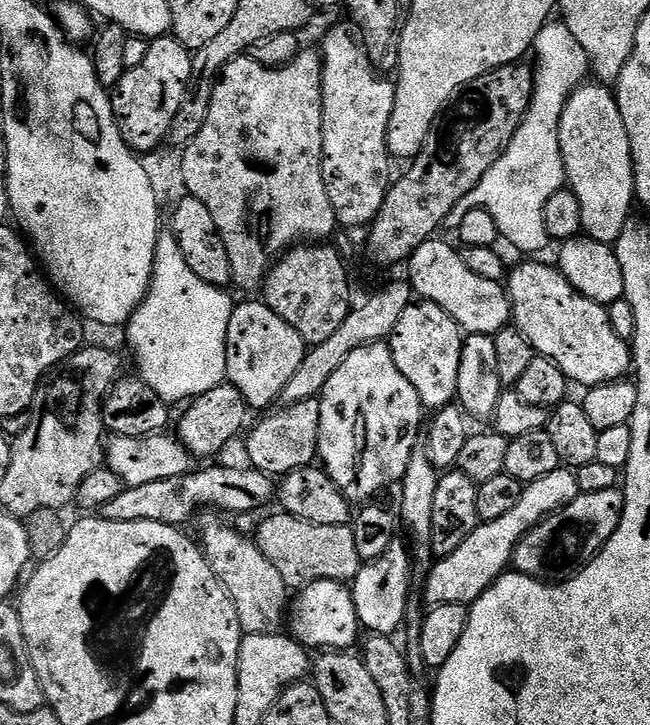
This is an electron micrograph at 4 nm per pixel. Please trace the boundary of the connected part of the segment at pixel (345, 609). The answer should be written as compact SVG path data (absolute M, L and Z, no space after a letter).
M319 580L301 589L297 596L288 616L288 626L295 639L310 650L345 651L353 647L362 627L351 589L343 581Z

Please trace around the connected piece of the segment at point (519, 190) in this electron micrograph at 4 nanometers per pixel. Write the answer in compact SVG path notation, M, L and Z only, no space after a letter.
M553 18L538 30L538 38L534 45L534 90L530 98L530 106L524 121L518 126L510 146L490 170L450 210L446 221L447 227L459 229L460 219L470 210L485 208L498 222L501 237L509 240L520 252L540 252L550 244L546 234L546 202L560 188L565 187L564 159L560 145L560 123L562 110L568 99L572 97L575 88L589 79L590 69L588 55L582 50L582 42L574 38L570 26L566 26L563 19Z

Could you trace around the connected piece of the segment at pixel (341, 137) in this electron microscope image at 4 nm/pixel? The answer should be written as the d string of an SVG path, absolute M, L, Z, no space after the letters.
M332 28L322 47L324 78L322 82L322 146L324 147L324 181L326 194L330 194L330 206L334 206L337 225L348 230L363 229L382 210L382 202L390 187L388 176L388 127L394 110L395 83L387 75L373 68L363 43L351 31Z

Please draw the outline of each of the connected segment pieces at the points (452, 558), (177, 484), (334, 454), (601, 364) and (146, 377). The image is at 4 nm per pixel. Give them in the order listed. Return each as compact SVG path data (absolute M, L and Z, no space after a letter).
M567 467L554 470L554 474L546 474L546 478L538 478L538 482L525 487L522 498L502 518L494 518L481 522L454 550L454 554L441 556L433 563L431 571L428 572L424 584L425 605L433 604L475 604L486 589L492 585L500 576L509 571L512 563L512 555L522 542L522 538L538 522L542 522L552 512L559 508L565 508L570 501L580 495L580 487L576 481L575 471Z
M243 466L244 468L204 468L201 472L190 470L185 476L178 478L166 478L158 482L149 482L142 486L134 486L133 488L125 487L118 494L118 498L106 502L106 506L102 506L99 515L103 519L110 522L162 522L163 524L175 524L184 526L184 523L197 515L196 508L199 510L215 510L221 514L229 514L228 512L256 512L259 508L264 508L268 503L273 503L274 497L278 492L278 484L273 477L268 476L264 472L257 472L251 466Z
M387 343L367 344L358 350L354 350L346 358L346 362L342 362L342 366L338 366L338 370L334 370L334 374L330 374L330 382L326 382L326 386L321 390L318 397L320 401L320 437L318 438L318 460L322 465L328 477L334 482L334 486L338 486L338 490L342 490L342 494L350 502L356 500L364 500L360 502L368 502L379 494L383 488L388 488L391 484L399 485L406 474L406 466L410 466L410 458L414 454L414 450L418 446L419 438L422 436L422 426L420 430L420 412L422 413L422 405L418 398L418 390L414 390L414 386L410 386L410 382L406 382L406 378L402 374L402 370L398 370L398 366L394 362L394 354L391 347Z
M520 264L507 273L506 287L508 297L512 300L514 327L530 341L539 355L553 360L573 385L584 384L585 389L590 389L599 384L625 379L633 371L634 361L629 341L614 334L607 307L590 302L590 298L585 296L579 296L567 278L560 273L559 267L552 265L551 268L548 264Z
M161 231L156 243L152 285L148 287L147 298L128 319L126 331L128 344L140 367L139 379L147 382L150 390L166 402L188 402L225 383L228 374L226 334L234 307L234 300L228 294L225 289L210 286L210 282L202 282L202 278L186 266L175 233Z

